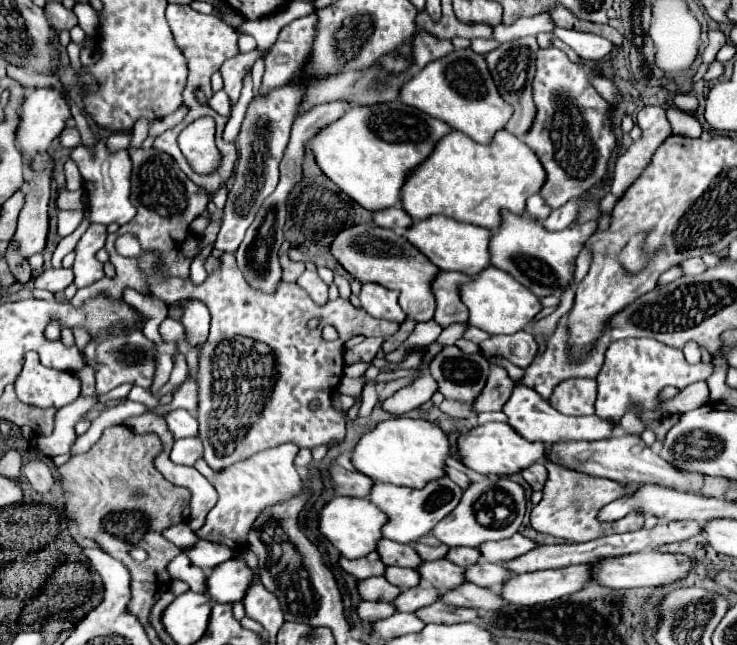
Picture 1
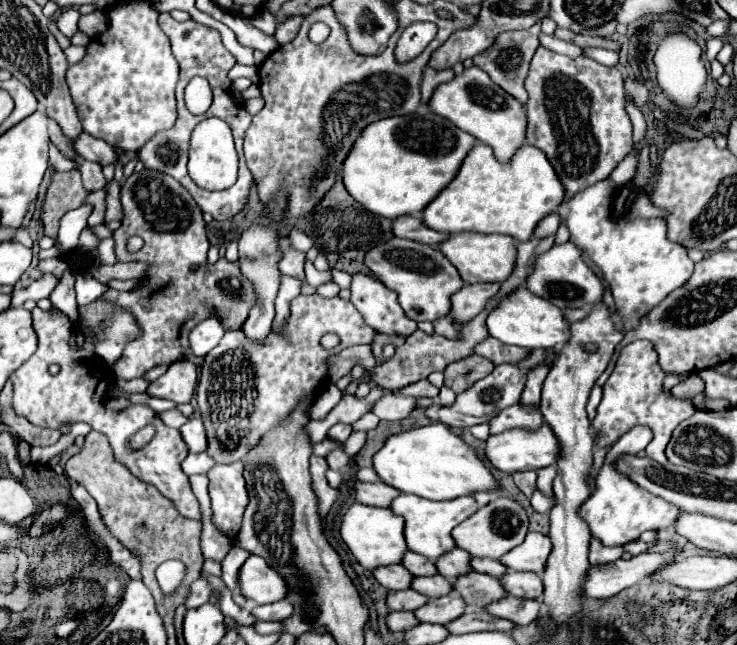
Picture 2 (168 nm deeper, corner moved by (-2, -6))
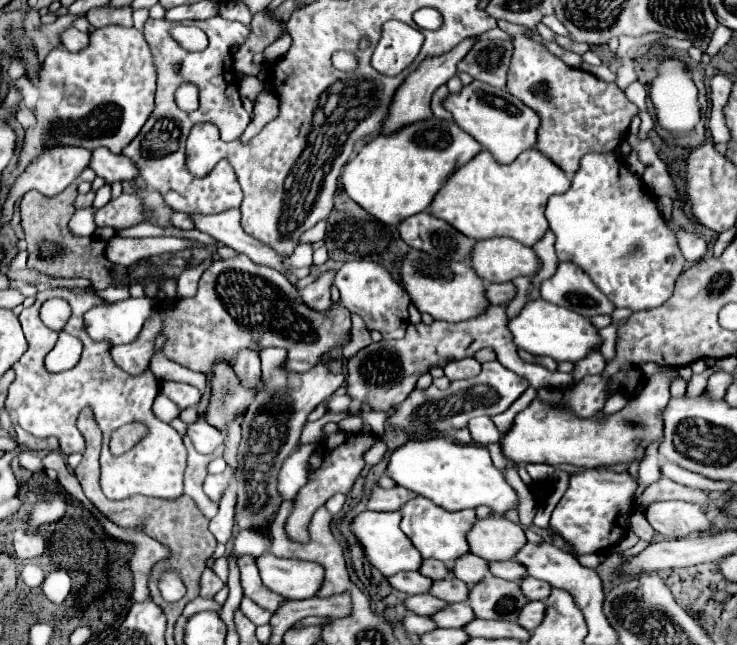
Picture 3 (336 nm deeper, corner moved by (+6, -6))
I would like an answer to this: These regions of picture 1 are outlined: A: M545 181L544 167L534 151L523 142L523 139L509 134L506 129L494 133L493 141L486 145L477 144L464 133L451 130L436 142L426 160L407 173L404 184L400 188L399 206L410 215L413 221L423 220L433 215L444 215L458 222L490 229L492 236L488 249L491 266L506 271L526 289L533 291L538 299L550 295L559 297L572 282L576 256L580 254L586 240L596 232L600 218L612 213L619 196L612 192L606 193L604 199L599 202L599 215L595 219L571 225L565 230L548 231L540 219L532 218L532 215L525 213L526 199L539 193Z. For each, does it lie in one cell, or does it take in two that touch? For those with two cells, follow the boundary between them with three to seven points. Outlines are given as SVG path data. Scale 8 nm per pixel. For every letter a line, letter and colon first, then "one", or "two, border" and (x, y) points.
A: two, border (524, 213), (518, 214), (504, 208), (499, 214), (499, 224), (492, 231)

